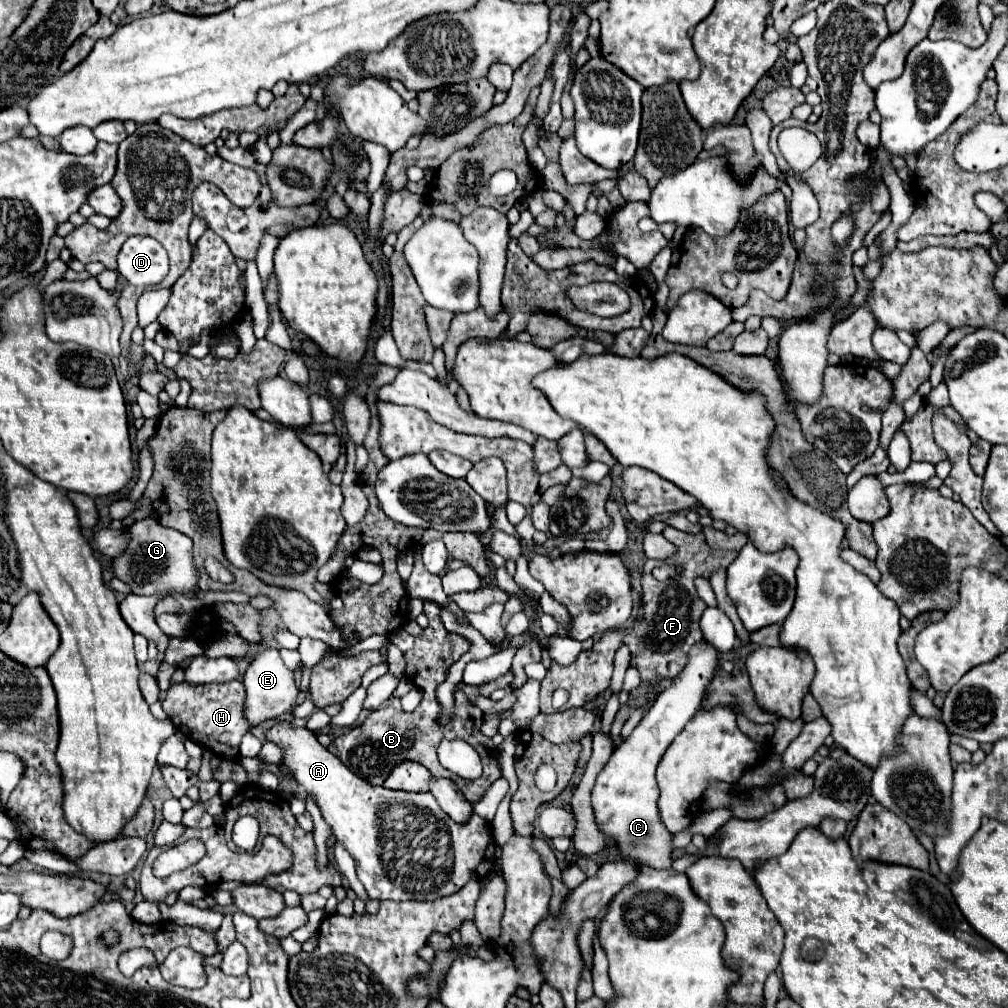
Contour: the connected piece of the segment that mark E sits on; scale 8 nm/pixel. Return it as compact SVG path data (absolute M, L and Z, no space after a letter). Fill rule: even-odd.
M270 647L258 651L250 659L250 663L244 671L244 687L246 687L244 711L246 711L246 719L250 719L250 725L258 725L266 719L276 719L280 715L286 715L298 699L298 687L294 681L294 671L290 671L284 665L280 651L270 649Z

